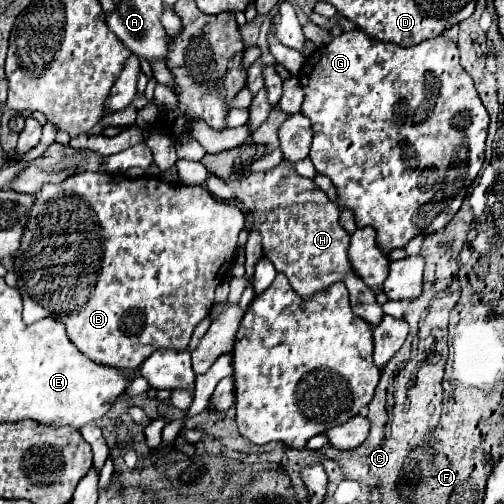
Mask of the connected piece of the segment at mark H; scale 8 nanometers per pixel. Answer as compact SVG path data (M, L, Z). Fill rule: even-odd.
M284 160L270 170L246 176L236 192L236 200L240 200L244 210L252 212L252 228L262 234L264 256L268 256L278 272L286 274L302 298L312 298L330 284L344 282L350 292L352 310L370 324L380 322L384 312L376 302L376 294L348 264L350 234L338 224L338 208L310 178L300 176L292 162Z

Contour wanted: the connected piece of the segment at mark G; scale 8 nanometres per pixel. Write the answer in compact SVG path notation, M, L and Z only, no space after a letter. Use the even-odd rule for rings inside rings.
M356 28L352 32L340 34L330 44L322 46L322 48L316 48L306 58L306 62L304 62L304 66L302 66L300 74L298 74L298 80L300 80L300 86L304 90L302 114L310 118L312 130L314 130L314 140L312 140L312 148L310 148L310 160L312 160L314 168L320 174L324 174L324 176L328 176L332 180L332 184L338 190L340 204L354 212L356 226L358 228L372 226L376 230L376 244L378 244L378 248L382 248L384 252L392 252L394 248L404 248L410 238L414 238L418 234L432 234L436 230L442 230L450 222L450 218L458 212L458 208L460 208L460 204L462 204L470 184L474 182L474 178L478 176L478 172L482 168L482 162L484 162L484 142L486 142L486 132L488 132L488 112L486 112L482 100L478 98L478 92L474 88L472 78L462 68L458 48L456 48L456 44L450 38L438 36L438 38L430 38L430 40L424 40L424 42L416 44L416 48L414 46L400 48L396 44L378 42L378 40L366 36L362 30ZM462 154L466 154L464 160L458 158ZM448 174L452 174L452 178L454 178L452 186L456 186L458 190L444 194L444 190L450 190L450 188L444 188L444 180L446 180ZM438 194L444 194L444 198L436 200Z

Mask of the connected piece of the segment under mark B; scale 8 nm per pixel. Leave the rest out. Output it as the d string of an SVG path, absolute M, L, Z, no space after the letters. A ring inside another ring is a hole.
M82 172L66 178L60 184L46 184L34 200L30 210L30 218L24 230L22 246L14 256L14 272L18 274L18 290L24 298L22 318L26 324L32 324L40 318L52 316L66 326L68 338L72 344L90 360L98 364L108 364L116 368L138 370L140 364L156 350L176 348L186 350L192 338L194 328L210 314L214 306L214 290L222 282L224 272L232 266L236 248L238 248L238 234L244 228L244 214L234 202L224 202L212 196L202 186L174 186L156 176L142 176L142 178L128 178L124 174L108 174L108 172Z

